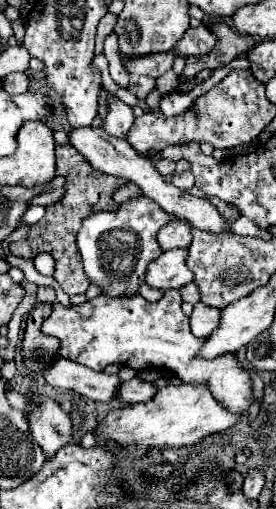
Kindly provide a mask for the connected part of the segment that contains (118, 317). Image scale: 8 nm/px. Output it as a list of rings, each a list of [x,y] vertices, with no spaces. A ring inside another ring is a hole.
[[[38,287],[38,301],[50,301],[52,303],[52,315],[44,321],[42,329],[46,335],[54,335],[62,341],[62,357],[82,363],[90,367],[92,371],[104,371],[106,365],[116,363],[116,365],[128,365],[134,369],[160,369],[178,375],[184,383],[188,385],[206,385],[208,391],[216,397],[216,401],[226,407],[228,411],[236,415],[246,415],[246,411],[254,403],[254,389],[252,389],[252,379],[250,373],[240,365],[234,353],[222,353],[216,359],[204,359],[200,355],[200,349],[204,347],[206,339],[194,337],[188,325],[188,317],[180,309],[182,297],[178,289],[168,289],[160,301],[150,303],[142,295],[132,295],[132,297],[108,297],[100,295],[96,299],[86,301],[84,305],[74,305],[70,309],[64,309],[54,295],[52,287]]]

